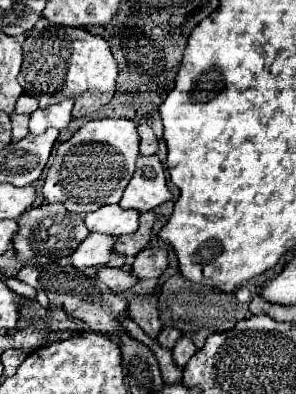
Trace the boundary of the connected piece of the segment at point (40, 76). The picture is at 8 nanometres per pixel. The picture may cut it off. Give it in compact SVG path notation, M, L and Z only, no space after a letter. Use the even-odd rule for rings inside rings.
M40 20L26 38L24 62L18 76L24 92L38 98L40 106L50 106L64 98L74 100L74 118L84 118L108 104L114 96L118 66L108 42L86 28L70 28Z

